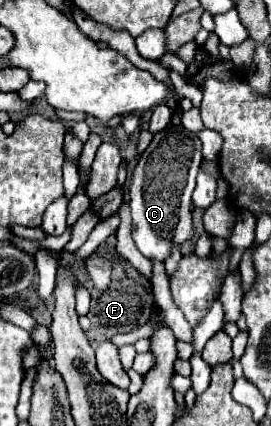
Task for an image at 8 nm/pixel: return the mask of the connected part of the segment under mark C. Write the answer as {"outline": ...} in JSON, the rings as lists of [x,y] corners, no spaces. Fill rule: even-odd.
{"outline":[[[169,124],[165,130],[157,132],[147,150],[139,156],[131,174],[129,204],[133,216],[133,240],[143,256],[165,260],[175,242],[183,244],[191,238],[189,208],[201,158],[201,140],[181,124]]]}

